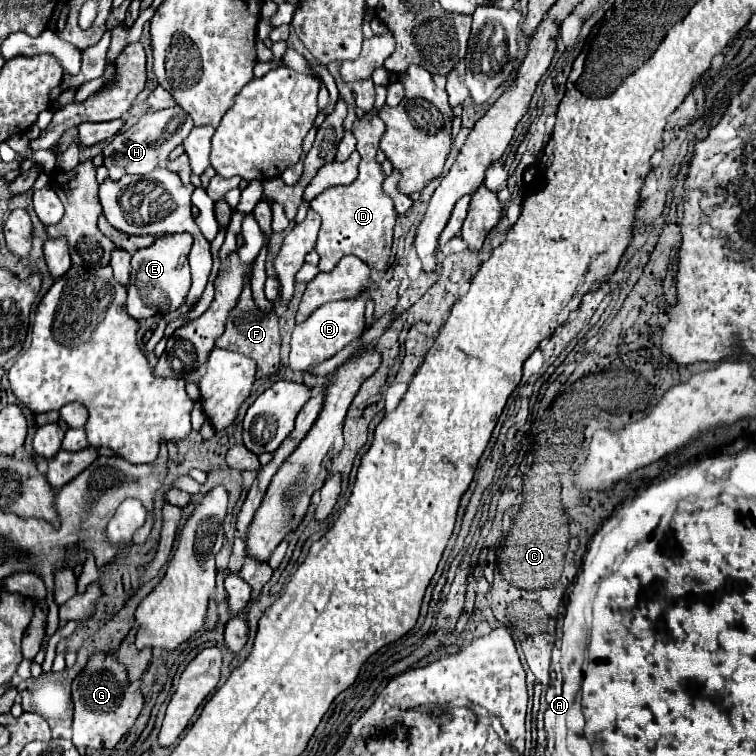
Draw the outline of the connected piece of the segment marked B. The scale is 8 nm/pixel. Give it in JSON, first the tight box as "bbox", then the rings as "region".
{"bbox":[290,292,370,372],"region":[[[362,292],[354,300],[328,302],[324,306],[320,306],[318,310],[314,310],[310,314],[310,318],[304,320],[302,324],[298,324],[294,328],[294,332],[292,332],[292,340],[290,340],[290,368],[296,370],[296,372],[306,372],[308,366],[328,360],[330,356],[338,354],[344,346],[348,346],[352,340],[360,338],[360,334],[366,328],[366,324],[364,324],[364,308],[366,308],[368,300],[370,300],[370,294]]]}

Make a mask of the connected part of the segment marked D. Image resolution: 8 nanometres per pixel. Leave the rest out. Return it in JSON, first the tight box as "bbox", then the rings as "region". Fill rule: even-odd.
{"bbox":[312,86,396,272],"region":[[[376,86],[376,104],[372,112],[366,112],[362,118],[356,120],[356,140],[358,140],[358,178],[348,186],[334,186],[322,192],[318,198],[312,200],[312,208],[320,214],[322,226],[316,242],[316,252],[320,256],[320,272],[330,272],[338,260],[346,254],[354,254],[364,260],[372,270],[384,270],[390,260],[390,246],[392,246],[392,228],[396,222],[396,210],[392,200],[382,192],[382,166],[376,162],[378,144],[386,130],[384,122],[374,116],[378,108],[386,102],[386,88]]]}

